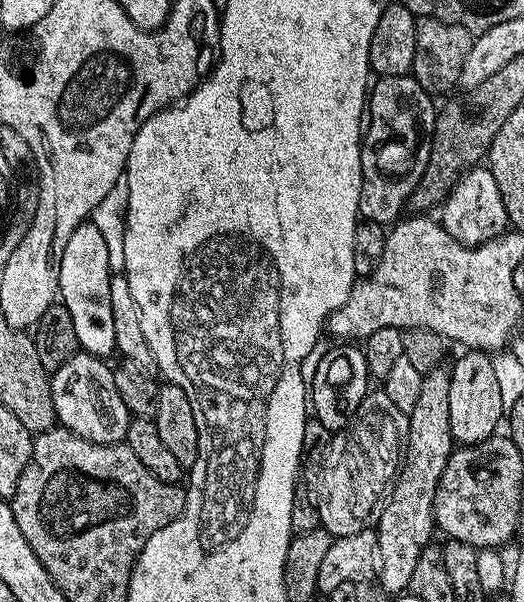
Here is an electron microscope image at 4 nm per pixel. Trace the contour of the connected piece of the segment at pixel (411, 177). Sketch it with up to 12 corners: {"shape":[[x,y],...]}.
{"shape":[[412,74],[372,84],[359,215],[392,225],[427,169],[438,113]]}

